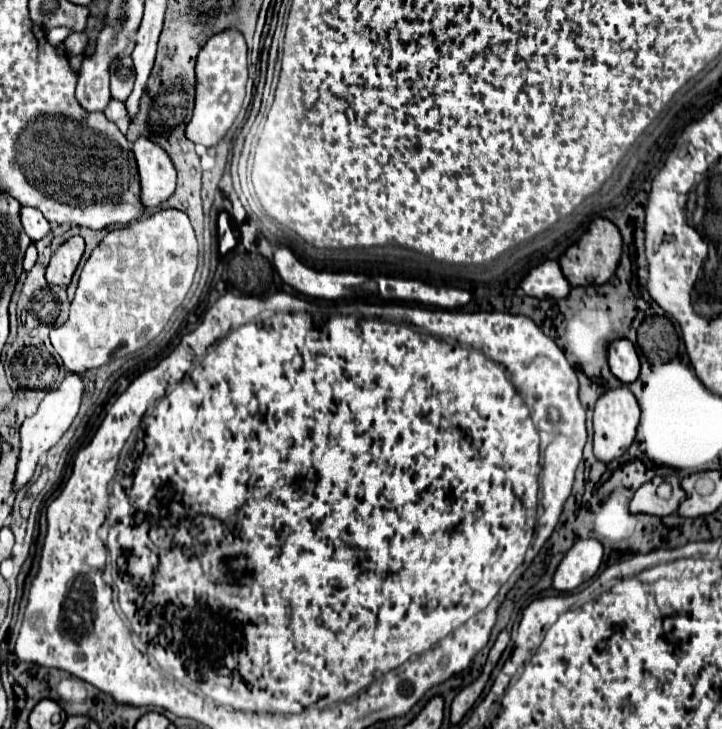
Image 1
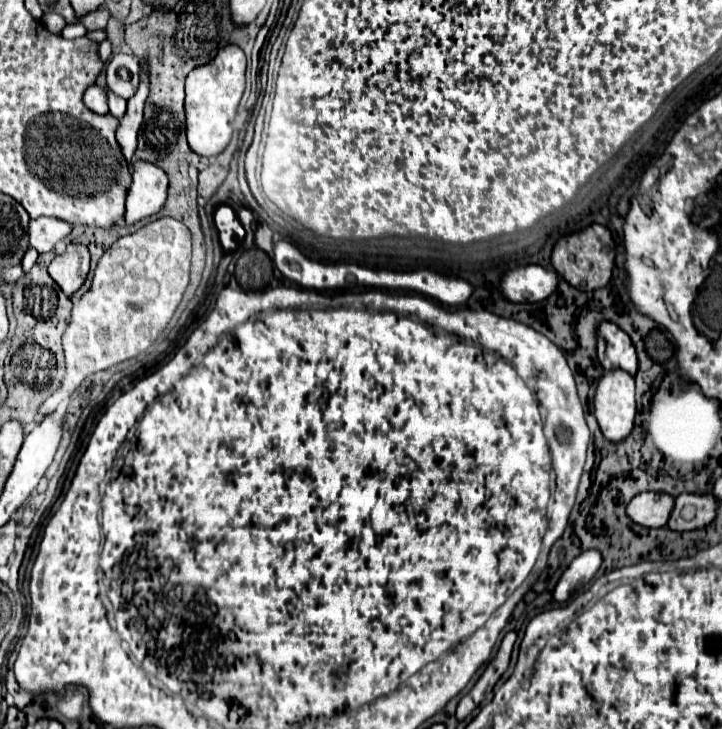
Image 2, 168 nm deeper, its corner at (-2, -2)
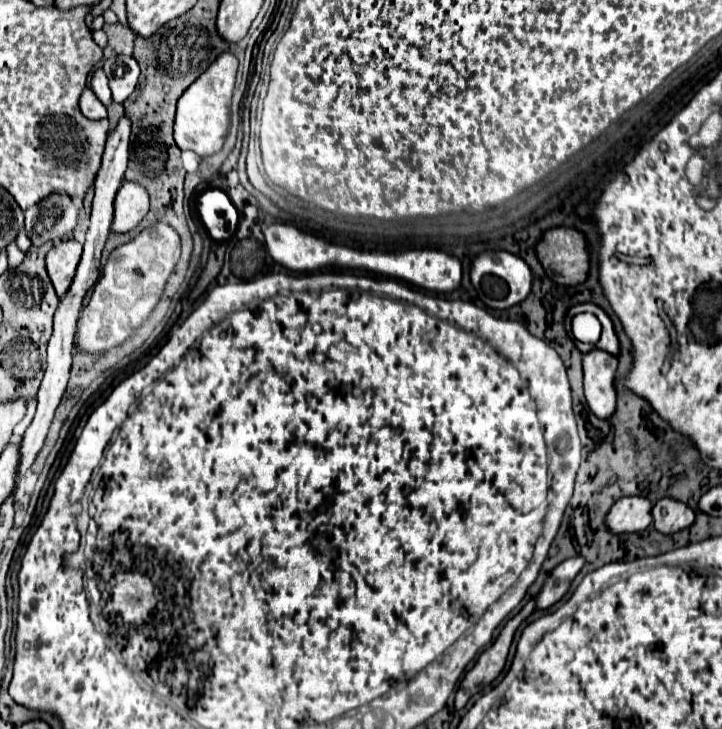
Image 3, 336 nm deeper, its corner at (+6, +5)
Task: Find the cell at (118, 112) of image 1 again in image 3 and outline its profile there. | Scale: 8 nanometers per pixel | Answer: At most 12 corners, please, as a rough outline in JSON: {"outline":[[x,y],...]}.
{"outline":[[103,68],[91,78],[91,90],[105,106],[113,102]]}

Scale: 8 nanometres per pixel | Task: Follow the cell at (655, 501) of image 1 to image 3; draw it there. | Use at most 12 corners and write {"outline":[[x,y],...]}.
{"outline":[[627,496],[613,504],[605,526],[613,534],[651,526],[651,502]]}

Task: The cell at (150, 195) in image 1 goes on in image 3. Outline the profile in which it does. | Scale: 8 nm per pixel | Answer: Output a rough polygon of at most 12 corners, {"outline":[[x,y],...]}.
{"outline":[[123,182],[115,196],[115,234],[131,232],[149,212],[139,184]]}

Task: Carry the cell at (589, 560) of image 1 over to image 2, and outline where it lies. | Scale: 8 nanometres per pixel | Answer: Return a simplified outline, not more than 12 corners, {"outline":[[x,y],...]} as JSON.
{"outline":[[597,549],[583,551],[563,571],[553,599],[563,603],[601,567]]}

